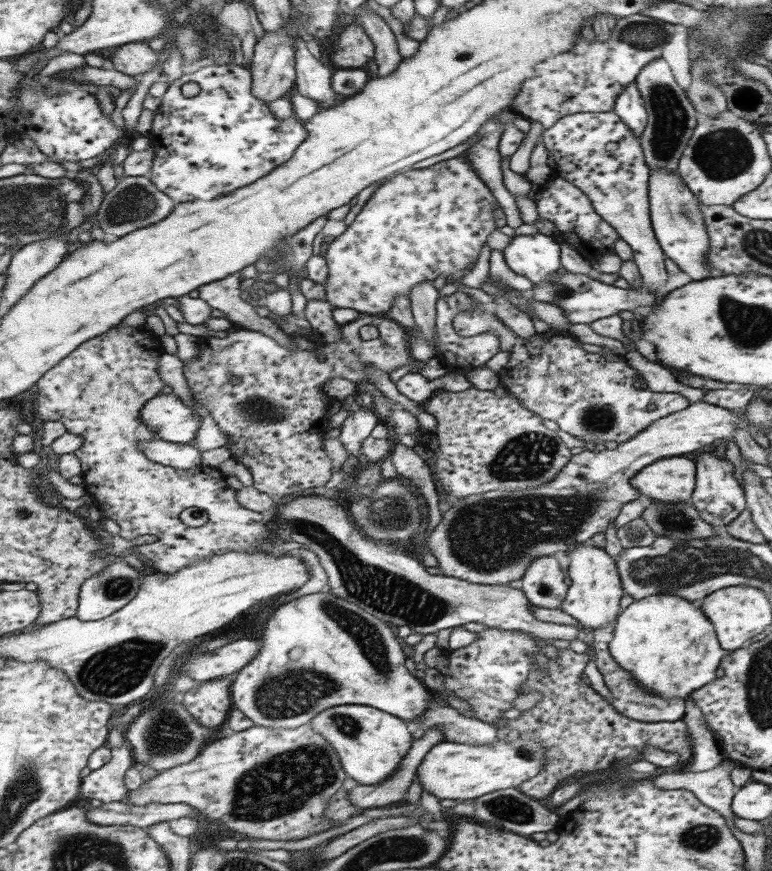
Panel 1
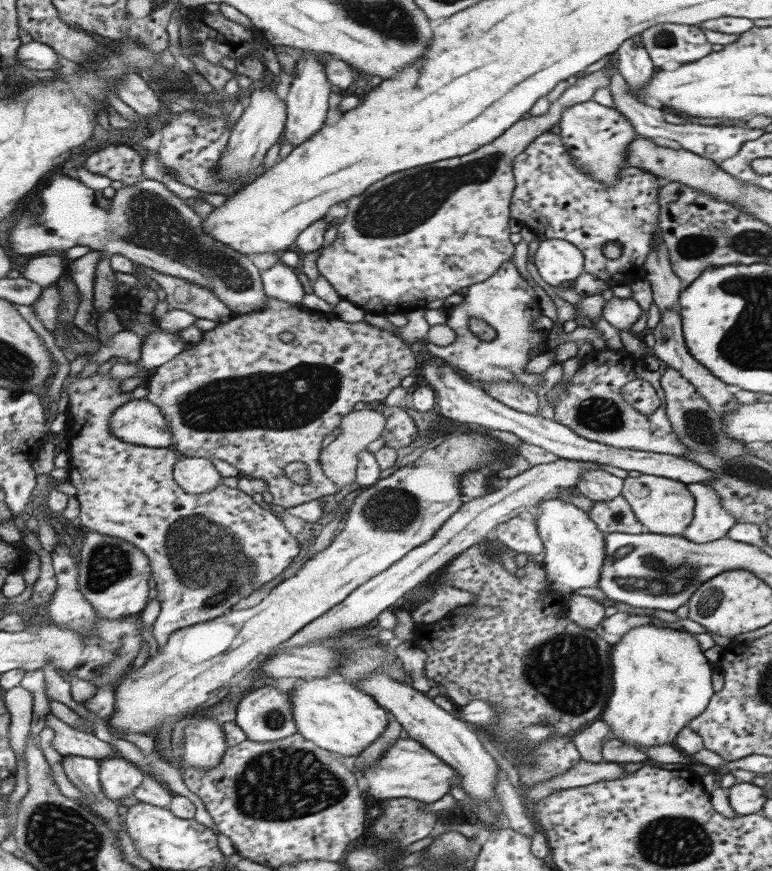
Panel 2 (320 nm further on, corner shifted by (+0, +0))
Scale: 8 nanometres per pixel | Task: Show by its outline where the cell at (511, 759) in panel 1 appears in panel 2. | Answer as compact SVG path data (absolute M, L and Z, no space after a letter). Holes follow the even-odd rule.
M397 739L373 764L358 772L366 793L375 799L406 798L428 804L439 800L451 786L460 787L460 776L437 756L410 739Z

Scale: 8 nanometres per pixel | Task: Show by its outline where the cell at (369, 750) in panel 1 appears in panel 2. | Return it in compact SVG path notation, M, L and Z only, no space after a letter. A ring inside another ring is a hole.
M334 678L298 679L290 694L299 732L326 751L353 759L371 744L389 724L387 710L349 681Z

